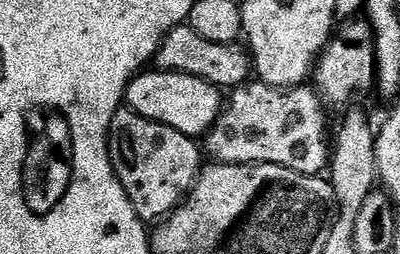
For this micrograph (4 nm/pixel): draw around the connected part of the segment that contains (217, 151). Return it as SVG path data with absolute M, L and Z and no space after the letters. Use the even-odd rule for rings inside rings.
M250 79L228 94L217 122L204 134L203 149L222 165L278 165L308 177L324 174L331 160L331 131L325 122L326 106L312 88L276 89L259 79Z

